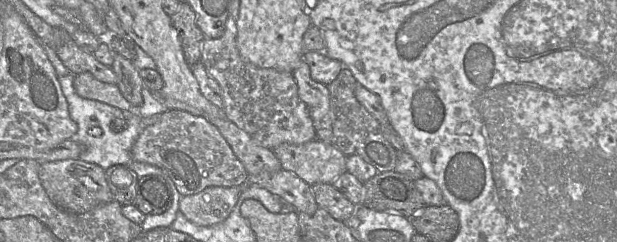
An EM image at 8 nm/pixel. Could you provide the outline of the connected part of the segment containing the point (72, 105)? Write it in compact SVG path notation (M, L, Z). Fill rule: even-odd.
M69 72L65 76L58 77L62 92L67 100L69 114L72 120L77 124L77 132L71 140L78 143L81 149L80 160L94 163L107 170L114 165L128 166L137 178L140 179L146 175L163 174L164 172L151 164L137 162L132 160L131 149L136 139L142 132L142 117L137 112L127 113L117 107L108 105L96 100L90 100L79 96L74 89L75 74ZM125 117L126 123L122 129L114 127L114 120Z

